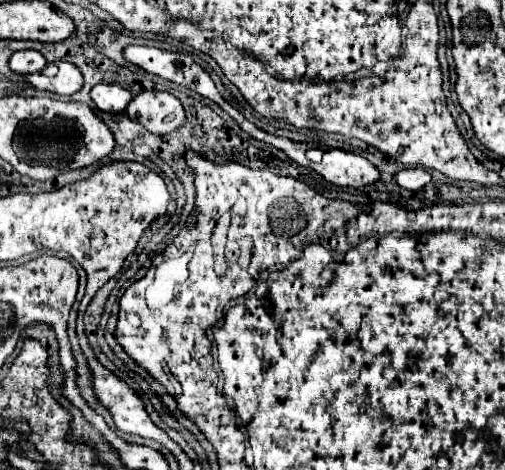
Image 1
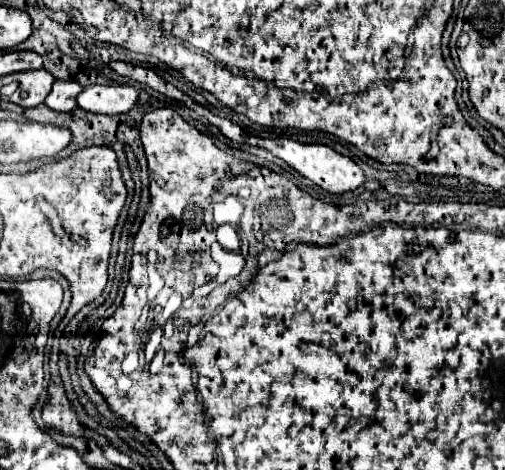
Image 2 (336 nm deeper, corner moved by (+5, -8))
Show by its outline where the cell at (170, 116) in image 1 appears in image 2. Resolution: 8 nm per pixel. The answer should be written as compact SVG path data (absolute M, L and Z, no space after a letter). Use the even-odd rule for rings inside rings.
M86 86L76 102L80 108L98 114L122 114L138 102L138 92L132 86Z

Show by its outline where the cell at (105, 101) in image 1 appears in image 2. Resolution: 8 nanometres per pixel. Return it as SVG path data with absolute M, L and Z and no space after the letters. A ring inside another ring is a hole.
M56 80L52 84L52 90L48 94L48 98L44 100L44 104L56 112L70 112L76 108L76 96L80 94L82 86L78 82L64 82L64 80Z

